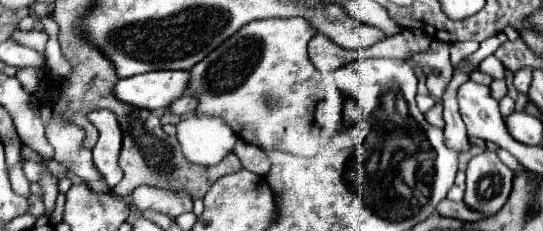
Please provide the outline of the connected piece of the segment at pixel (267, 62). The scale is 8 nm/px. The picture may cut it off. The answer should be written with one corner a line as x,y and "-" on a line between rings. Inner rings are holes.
303,17
249,21
191,69
187,93
199,99
197,113
223,117
237,137
261,149
279,149
291,155
309,157
313,145
311,135
319,135
315,105
321,73
307,59
307,43
315,33
317,31
309,27
309,21
303,21

